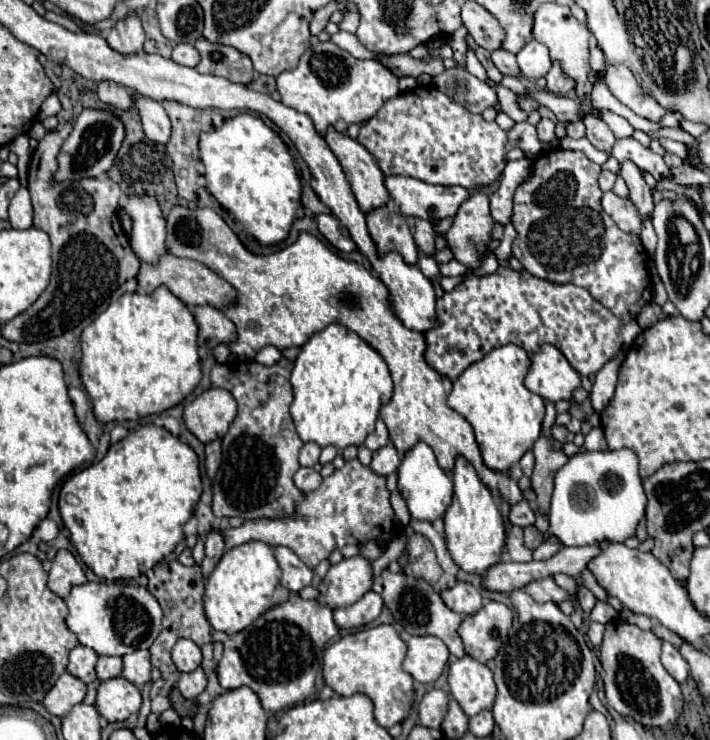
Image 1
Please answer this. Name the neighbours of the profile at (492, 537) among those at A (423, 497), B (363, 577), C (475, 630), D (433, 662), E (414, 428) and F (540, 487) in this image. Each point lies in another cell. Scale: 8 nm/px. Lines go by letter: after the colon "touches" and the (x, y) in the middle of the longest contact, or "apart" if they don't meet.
A: touches (451, 495)
B: apart
C: apart
D: apart
E: touches (473, 468)
F: apart

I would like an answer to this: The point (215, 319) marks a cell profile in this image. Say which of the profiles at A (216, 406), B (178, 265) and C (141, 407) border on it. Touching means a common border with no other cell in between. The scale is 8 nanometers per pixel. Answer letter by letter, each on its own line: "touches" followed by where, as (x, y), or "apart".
A: apart
B: touches (210, 305)
C: touches (198, 331)

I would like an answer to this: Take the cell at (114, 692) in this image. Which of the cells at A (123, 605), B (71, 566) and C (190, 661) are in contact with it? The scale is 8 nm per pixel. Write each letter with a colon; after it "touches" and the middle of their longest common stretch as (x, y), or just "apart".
A: apart
B: apart
C: apart

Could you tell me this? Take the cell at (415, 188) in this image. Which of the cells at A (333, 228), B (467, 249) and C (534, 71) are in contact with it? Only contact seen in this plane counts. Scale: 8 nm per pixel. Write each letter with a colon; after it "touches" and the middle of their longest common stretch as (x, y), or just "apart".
A: apart
B: touches (461, 204)
C: apart

